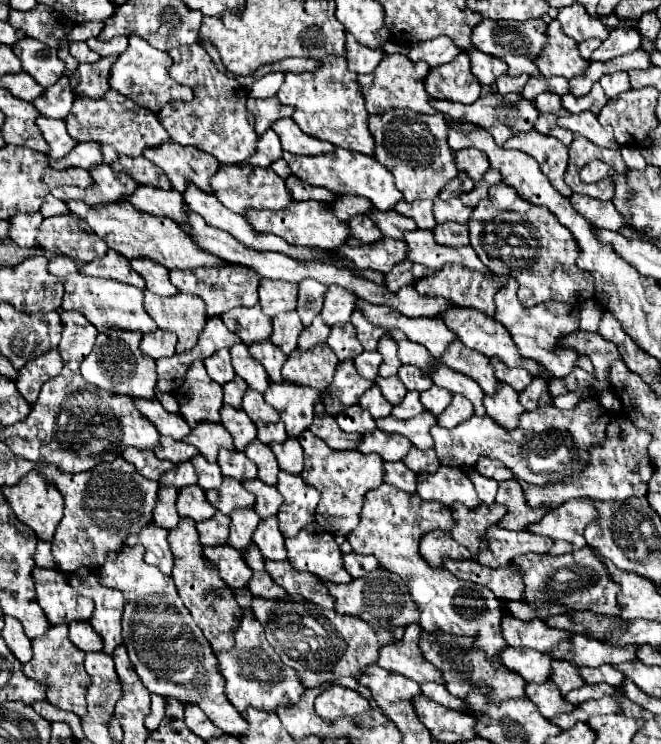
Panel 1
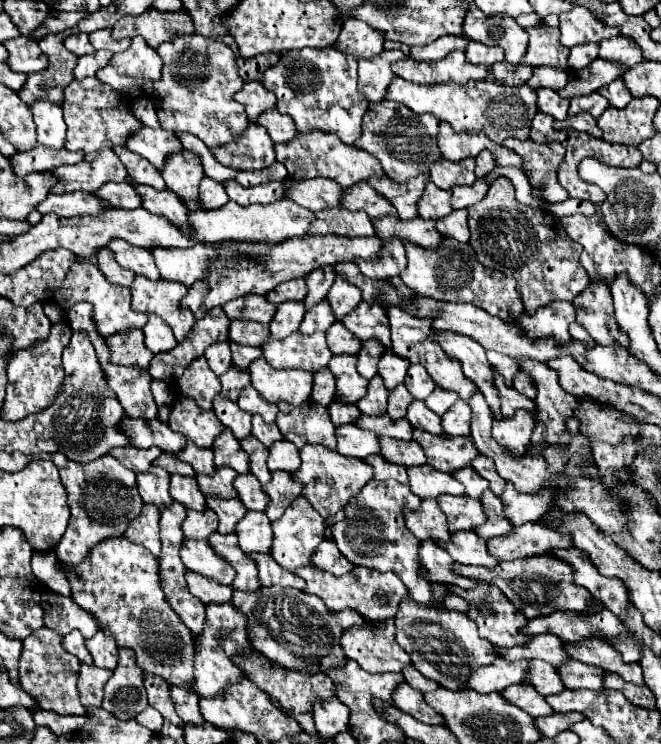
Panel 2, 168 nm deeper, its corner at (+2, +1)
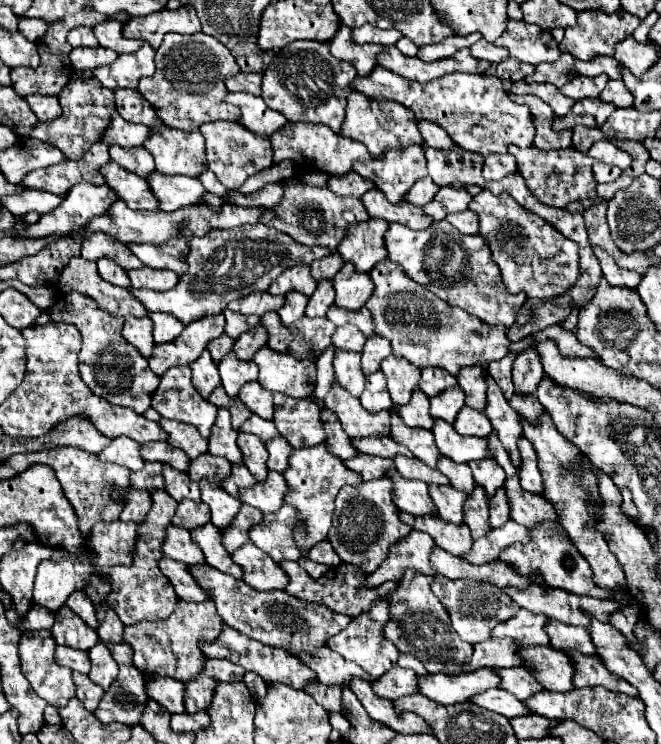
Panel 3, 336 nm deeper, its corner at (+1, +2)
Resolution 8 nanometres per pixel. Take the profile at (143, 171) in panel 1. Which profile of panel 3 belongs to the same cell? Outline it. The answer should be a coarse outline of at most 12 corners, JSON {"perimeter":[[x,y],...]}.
{"perimeter":[[110,146],[122,168],[148,176],[154,160],[146,148]]}

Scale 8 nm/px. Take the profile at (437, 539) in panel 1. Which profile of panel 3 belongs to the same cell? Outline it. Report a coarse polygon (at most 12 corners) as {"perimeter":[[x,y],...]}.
{"perimeter":[[396,468],[386,476],[394,482],[392,500],[408,514],[436,514],[426,484],[406,480]]}

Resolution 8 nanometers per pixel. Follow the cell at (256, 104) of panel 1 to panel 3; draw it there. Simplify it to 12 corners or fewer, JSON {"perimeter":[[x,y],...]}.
{"perimeter":[[238,72],[224,80],[230,92],[260,94],[262,74]]}

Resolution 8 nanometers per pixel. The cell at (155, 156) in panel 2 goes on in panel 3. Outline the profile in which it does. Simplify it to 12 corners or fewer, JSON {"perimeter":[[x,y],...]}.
{"perimeter":[[112,112],[100,142],[122,148],[142,146],[148,126]]}

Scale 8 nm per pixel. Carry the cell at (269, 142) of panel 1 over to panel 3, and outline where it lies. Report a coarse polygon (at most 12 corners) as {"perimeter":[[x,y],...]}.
{"perimeter":[[202,124],[208,168],[228,190],[274,164],[268,136]]}

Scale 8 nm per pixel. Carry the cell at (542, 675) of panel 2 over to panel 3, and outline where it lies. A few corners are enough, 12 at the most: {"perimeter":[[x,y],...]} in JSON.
{"perimeter":[[522,666],[494,668],[498,688],[526,700],[530,692],[542,690],[534,676]]}

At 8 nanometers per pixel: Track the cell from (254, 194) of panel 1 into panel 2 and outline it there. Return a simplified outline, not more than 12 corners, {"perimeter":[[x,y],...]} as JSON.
{"perimeter":[[203,177],[201,203],[219,209],[229,201],[225,183]]}

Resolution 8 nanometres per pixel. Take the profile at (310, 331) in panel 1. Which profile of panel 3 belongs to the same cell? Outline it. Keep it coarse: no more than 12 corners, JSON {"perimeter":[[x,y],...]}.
{"perimeter":[[320,280],[306,316],[324,318],[334,304],[332,280]]}

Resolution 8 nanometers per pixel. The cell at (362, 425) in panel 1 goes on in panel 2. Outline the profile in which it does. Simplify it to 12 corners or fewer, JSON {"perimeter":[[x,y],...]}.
{"perimeter":[[329,403],[335,427],[357,423],[363,415],[357,405]]}

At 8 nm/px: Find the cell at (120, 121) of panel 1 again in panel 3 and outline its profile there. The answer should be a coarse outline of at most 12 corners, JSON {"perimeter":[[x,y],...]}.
{"perimeter":[[70,80],[62,114],[30,138],[78,160],[114,112],[114,90]]}

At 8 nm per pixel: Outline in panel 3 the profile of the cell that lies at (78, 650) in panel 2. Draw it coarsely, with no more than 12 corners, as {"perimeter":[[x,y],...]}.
{"perimeter":[[56,646],[54,660],[80,674],[90,672],[88,652]]}

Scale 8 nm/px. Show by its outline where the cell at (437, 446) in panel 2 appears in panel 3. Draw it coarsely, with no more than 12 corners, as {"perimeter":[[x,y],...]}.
{"perimeter":[[390,410],[390,438],[436,468],[432,432],[410,428]]}

